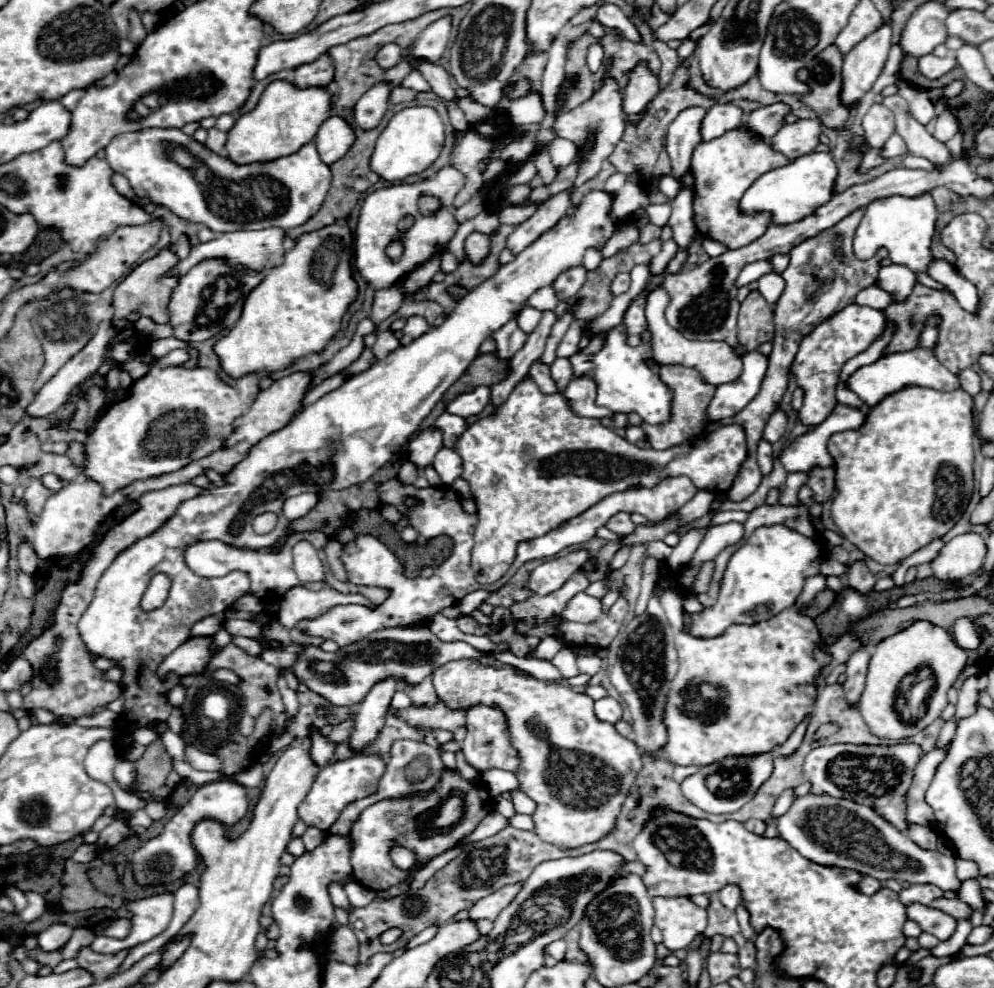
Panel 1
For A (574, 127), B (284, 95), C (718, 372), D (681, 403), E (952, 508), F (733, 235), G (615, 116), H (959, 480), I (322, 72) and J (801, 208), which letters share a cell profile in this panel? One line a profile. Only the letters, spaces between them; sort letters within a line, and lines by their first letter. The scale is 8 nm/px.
A G
B
C
D
E H
F
I
J

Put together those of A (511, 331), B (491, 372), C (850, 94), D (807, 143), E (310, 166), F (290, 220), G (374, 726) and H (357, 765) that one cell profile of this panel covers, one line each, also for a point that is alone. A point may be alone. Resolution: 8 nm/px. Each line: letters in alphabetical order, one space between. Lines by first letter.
A
B
C
D
E F
G
H

